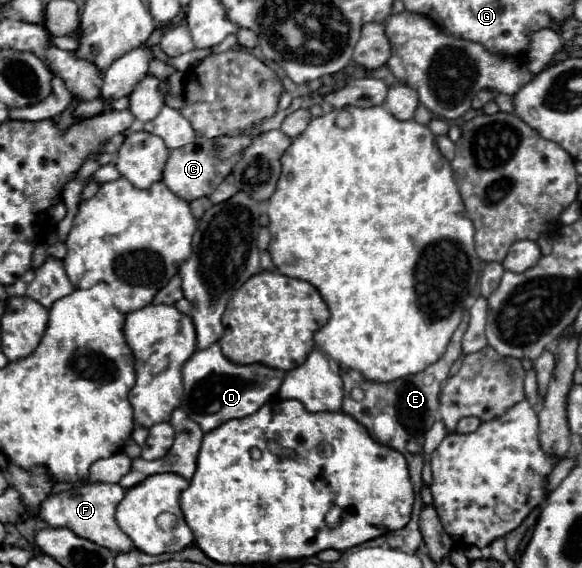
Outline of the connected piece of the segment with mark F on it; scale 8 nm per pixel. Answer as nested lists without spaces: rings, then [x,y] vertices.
[[[93,482],[75,486],[67,492],[51,494],[41,502],[41,508],[37,516],[49,526],[49,528],[69,528],[77,532],[77,536],[85,536],[87,540],[93,540],[95,544],[101,544],[109,548],[111,552],[129,552],[133,548],[131,538],[119,528],[115,522],[115,508],[123,500],[125,490],[119,484],[105,484],[105,482]]]

